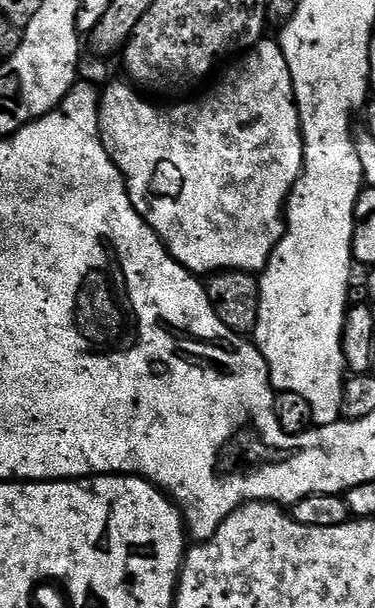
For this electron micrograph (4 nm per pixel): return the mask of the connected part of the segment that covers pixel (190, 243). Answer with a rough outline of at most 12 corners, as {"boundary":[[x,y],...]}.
{"boundary":[[278,40],[196,101],[99,98],[137,215],[196,275],[258,274],[303,132]]}

